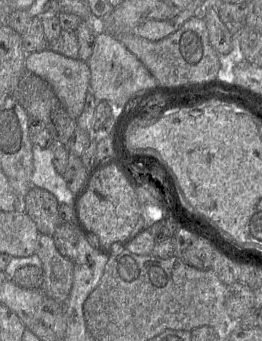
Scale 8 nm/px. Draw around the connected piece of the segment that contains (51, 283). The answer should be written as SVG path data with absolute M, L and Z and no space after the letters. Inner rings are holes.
M45 234L39 235L37 248L34 254L40 258L44 273L42 290L48 298L65 305L73 282L73 271L75 267L73 260L62 256L56 248L53 237Z

